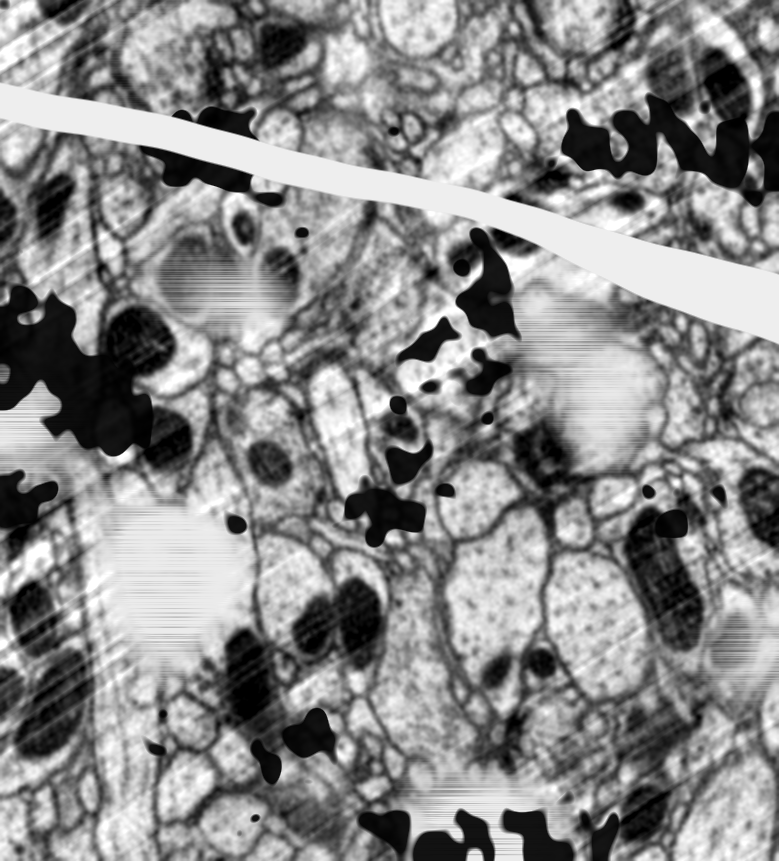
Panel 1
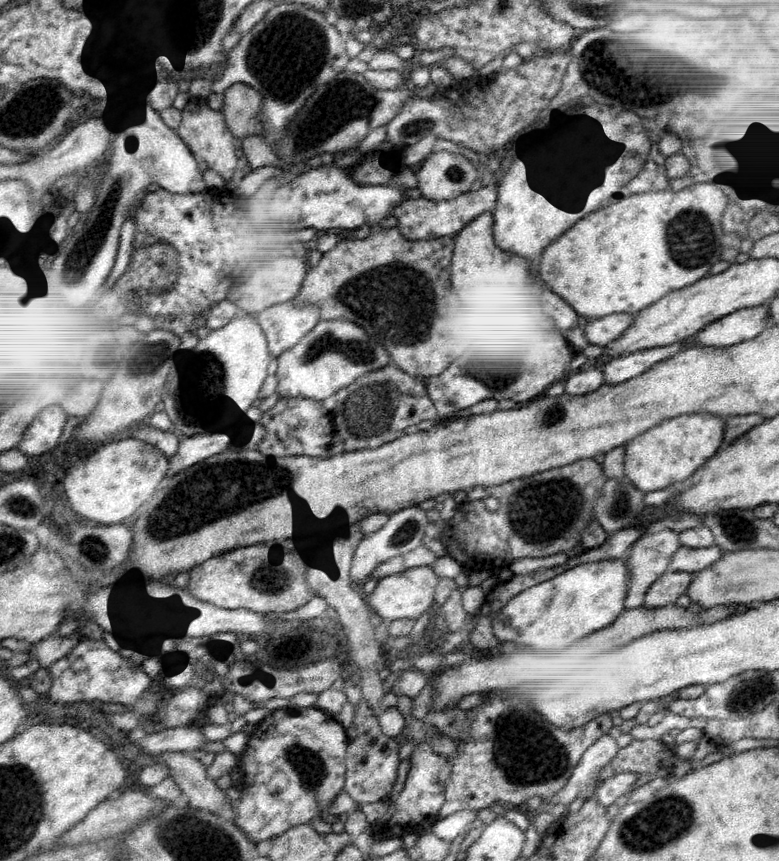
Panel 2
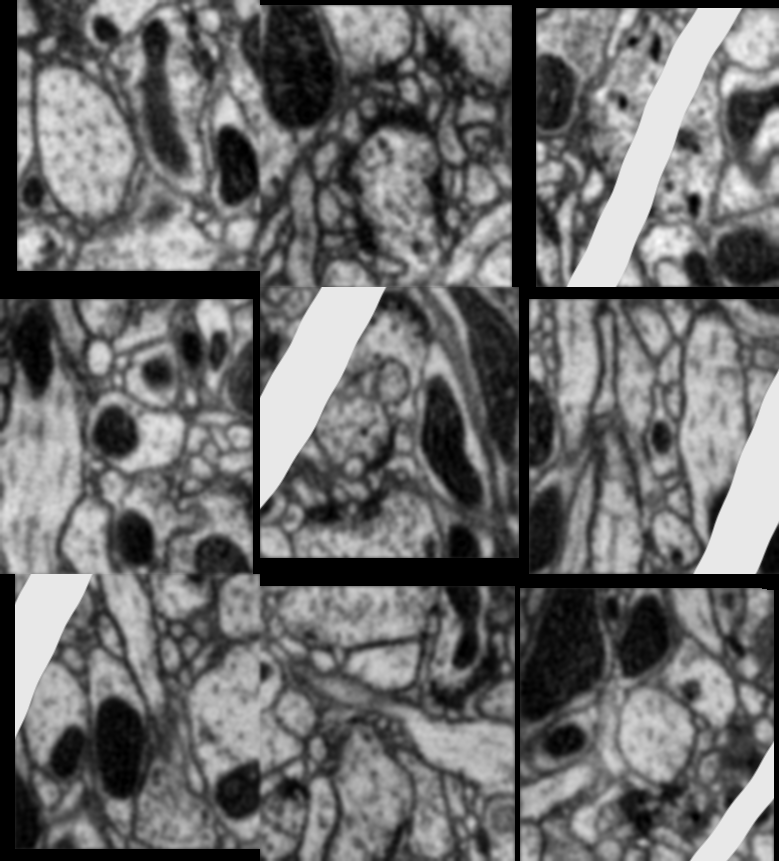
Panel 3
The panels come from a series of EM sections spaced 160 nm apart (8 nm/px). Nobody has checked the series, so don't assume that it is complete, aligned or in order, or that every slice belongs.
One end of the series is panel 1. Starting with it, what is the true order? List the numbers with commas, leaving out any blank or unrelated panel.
1, 3, 2

